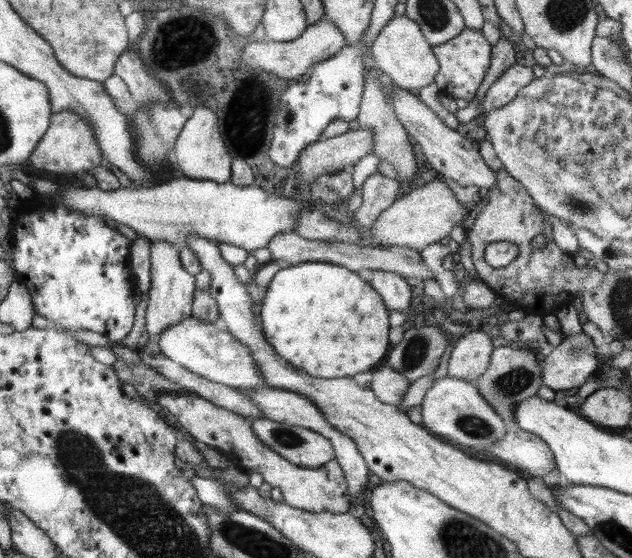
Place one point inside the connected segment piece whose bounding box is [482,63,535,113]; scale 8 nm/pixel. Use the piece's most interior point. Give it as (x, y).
(504, 90)

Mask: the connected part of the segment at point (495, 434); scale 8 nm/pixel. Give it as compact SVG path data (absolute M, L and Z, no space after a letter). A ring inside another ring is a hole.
M447 375L433 381L433 385L424 395L424 401L419 405L422 406L421 426L432 435L442 436L445 441L464 450L474 448L486 452L490 450L490 445L494 441L502 439L507 432L498 412L494 412L494 408L488 404L486 398L482 398L476 385L467 380Z

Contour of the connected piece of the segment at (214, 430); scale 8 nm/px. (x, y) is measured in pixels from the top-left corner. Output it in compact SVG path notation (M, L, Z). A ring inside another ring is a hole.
M160 390L156 396L156 402L166 408L170 415L178 418L177 428L188 436L191 440L202 442L222 454L234 454L234 460L240 460L240 467L248 472L258 472L262 474L264 481L274 488L282 491L283 502L290 504L292 508L300 508L306 512L332 512L334 514L344 514L350 510L351 496L348 492L348 484L344 478L344 472L332 459L321 467L308 468L296 466L282 458L280 454L270 451L252 433L252 420L242 417L235 412L230 412L225 408L220 408L194 394L188 396L174 394Z

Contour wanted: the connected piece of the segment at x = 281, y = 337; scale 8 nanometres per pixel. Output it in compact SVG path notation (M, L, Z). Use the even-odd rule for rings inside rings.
M314 261L276 272L260 310L264 336L276 354L310 376L327 379L353 377L387 356L389 314L380 294L357 272Z

